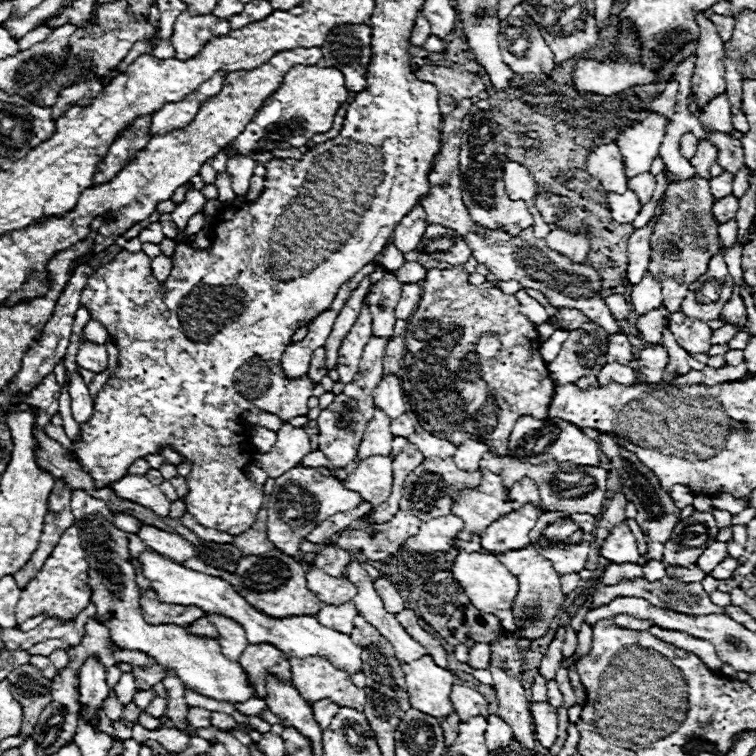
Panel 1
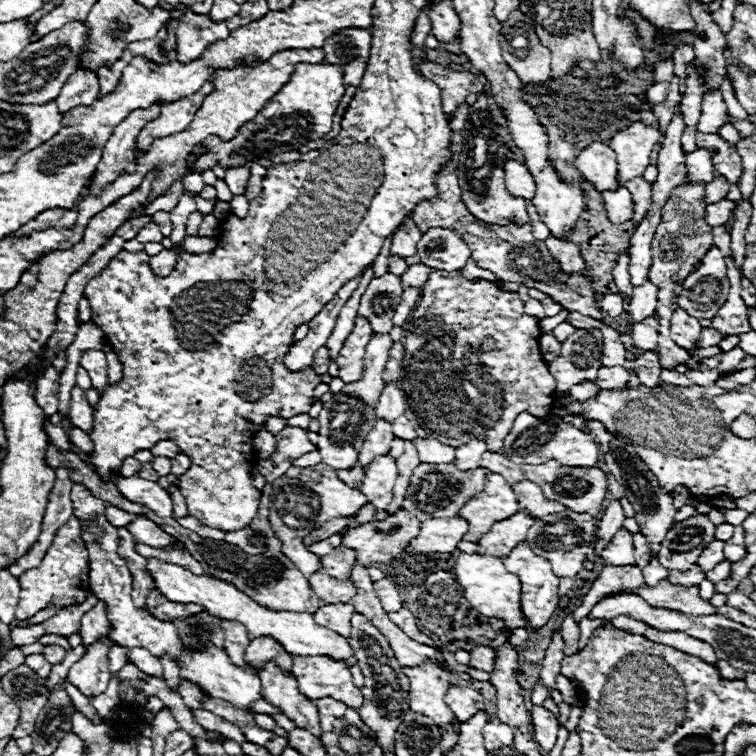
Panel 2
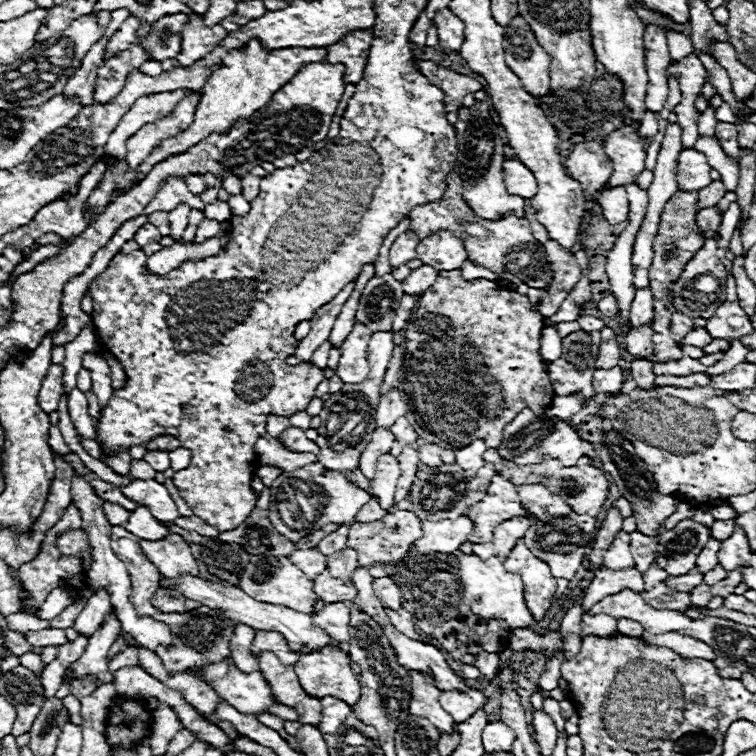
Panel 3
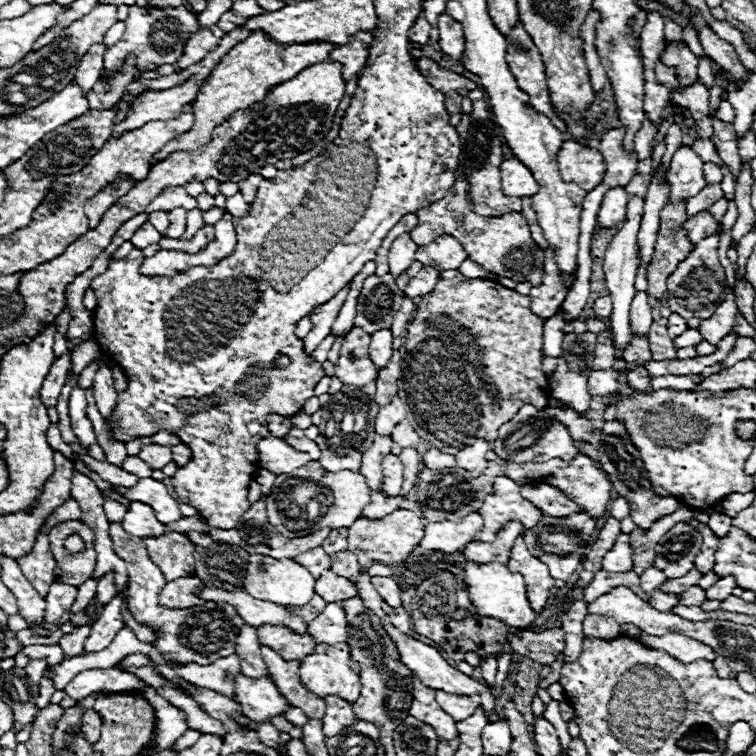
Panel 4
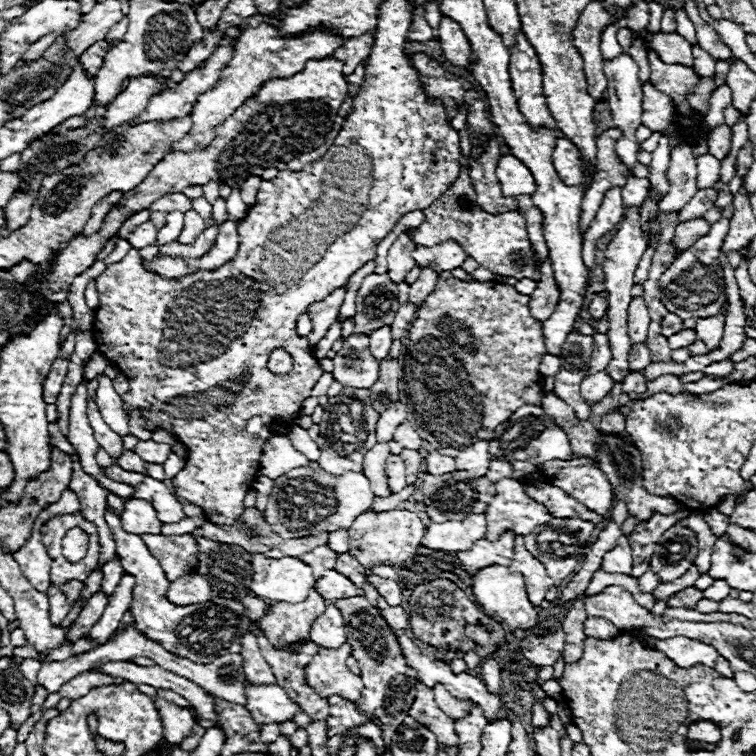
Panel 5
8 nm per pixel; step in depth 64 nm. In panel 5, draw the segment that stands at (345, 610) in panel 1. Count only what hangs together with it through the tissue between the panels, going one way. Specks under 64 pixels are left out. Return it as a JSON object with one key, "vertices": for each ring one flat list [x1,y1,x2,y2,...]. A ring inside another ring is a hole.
{"vertices":[[328,604,324,614,314,620,310,628,310,640,320,648,338,648,346,642,346,624,340,610,334,604]]}

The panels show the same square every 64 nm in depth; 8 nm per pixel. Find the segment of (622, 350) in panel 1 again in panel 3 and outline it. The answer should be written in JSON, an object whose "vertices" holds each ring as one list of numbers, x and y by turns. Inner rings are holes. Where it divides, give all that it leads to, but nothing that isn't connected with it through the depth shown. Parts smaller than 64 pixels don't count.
{"vertices":[[610,328,600,330,600,348,598,348,598,358,596,358,596,368,614,368,618,366,622,358,622,350,616,342,616,332]]}

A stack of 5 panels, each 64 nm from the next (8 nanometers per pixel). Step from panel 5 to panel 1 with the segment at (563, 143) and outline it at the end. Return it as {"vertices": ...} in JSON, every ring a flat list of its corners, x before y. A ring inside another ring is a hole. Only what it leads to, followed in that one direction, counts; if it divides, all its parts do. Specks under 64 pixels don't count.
{"vertices":[[600,144,600,146,596,146,586,156,586,172,592,178,596,178,606,192,626,192,628,190,628,178,624,174,624,162,622,162,622,156,620,156,620,152,618,152,618,148,614,144]]}

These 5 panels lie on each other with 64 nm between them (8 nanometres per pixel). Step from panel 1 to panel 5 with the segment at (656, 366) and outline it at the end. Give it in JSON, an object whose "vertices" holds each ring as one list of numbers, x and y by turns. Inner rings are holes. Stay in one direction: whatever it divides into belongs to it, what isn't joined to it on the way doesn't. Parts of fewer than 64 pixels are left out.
{"vertices":[[630,372,630,376,626,376,626,380,622,382,622,390,626,394,646,394,646,378,642,372]]}

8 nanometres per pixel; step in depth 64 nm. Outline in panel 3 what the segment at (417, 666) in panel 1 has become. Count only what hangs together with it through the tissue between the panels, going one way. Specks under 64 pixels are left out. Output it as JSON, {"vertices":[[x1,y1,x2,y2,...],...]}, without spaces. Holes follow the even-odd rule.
{"vertices":[[408,670,410,678,412,678,412,700,410,700,410,714,414,716,422,716,426,720,430,720,442,734,450,734,454,732,454,718,440,706,438,696,440,690,434,686,434,680,430,676,424,676,422,672,416,670]]}

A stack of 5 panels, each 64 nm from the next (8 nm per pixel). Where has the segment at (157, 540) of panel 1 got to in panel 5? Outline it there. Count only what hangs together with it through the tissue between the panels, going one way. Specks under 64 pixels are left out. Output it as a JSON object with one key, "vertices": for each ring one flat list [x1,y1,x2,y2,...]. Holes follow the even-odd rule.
{"vertices":[[126,500,122,510,122,526,130,534,160,534,162,522,156,518,156,510,146,500]]}

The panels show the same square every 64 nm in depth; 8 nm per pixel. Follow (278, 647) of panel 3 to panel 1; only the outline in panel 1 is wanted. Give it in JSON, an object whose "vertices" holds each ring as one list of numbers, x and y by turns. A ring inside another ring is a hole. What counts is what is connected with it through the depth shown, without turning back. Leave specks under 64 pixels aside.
{"vertices":[[248,644,240,656,240,666,248,672,248,680,256,686,258,698,264,698,266,694,264,676,268,672,276,674,284,682,292,682,288,656,284,656,284,652,272,644]]}

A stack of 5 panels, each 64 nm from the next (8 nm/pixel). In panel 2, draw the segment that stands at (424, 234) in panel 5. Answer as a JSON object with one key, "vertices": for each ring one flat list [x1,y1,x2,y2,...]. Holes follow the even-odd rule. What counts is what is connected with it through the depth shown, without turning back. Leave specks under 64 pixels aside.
{"vertices":[[452,158,452,162,448,162,444,166,444,170,438,174,438,196,432,200,420,202,418,208,414,208,414,212,410,214,414,224,418,224,418,230,422,234,428,232,430,228,454,230,470,246,470,252,472,252,470,258,480,268,494,272,498,280,518,282,518,284,524,284,528,288,536,288,536,290,552,296,556,302,560,302,568,310,576,310,576,312,582,312,582,314,592,316,596,320,602,320,602,312,600,312,598,302,596,302,594,292,592,292,592,280,586,274,572,274,570,278,564,278,560,274,556,260,550,256,546,244,532,236,530,224,524,224,522,228,518,228,516,224,508,224,508,226,486,224,486,222,476,220,468,212,468,208,464,206,462,196,460,196,456,166,458,166,458,162,456,162,456,158]]}

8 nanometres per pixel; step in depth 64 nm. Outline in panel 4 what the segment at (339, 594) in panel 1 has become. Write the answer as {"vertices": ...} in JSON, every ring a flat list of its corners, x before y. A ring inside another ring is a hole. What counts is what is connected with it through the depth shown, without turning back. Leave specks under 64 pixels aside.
{"vertices":[[326,570,316,580,316,594,322,596,326,602,340,602,340,600,348,600,348,598,358,596,358,590,344,576,334,576,334,572]]}

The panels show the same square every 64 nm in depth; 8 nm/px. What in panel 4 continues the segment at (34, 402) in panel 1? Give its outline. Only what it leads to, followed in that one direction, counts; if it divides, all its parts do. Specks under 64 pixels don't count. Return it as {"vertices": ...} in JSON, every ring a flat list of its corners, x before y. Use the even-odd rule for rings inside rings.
{"vertices":[[66,350,60,358,54,360,44,384,42,384,42,402,46,406,56,406,58,402,58,396,60,396,60,390,66,382,66,374,68,374,68,368,70,368,70,350]]}

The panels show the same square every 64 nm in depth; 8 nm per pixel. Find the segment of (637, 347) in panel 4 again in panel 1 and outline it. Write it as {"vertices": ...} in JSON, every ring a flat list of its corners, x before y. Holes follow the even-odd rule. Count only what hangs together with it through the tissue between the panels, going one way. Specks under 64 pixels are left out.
{"vertices":[[660,306,660,308,640,316,638,322,636,322,636,328,638,328,640,338,644,340,644,344,650,346,650,344,658,344,660,342,662,328,666,324,668,324,668,316,666,316,666,310]]}

